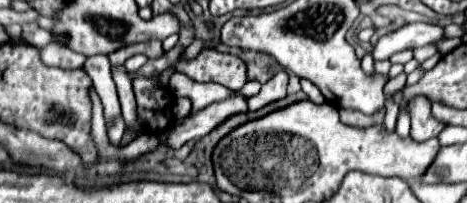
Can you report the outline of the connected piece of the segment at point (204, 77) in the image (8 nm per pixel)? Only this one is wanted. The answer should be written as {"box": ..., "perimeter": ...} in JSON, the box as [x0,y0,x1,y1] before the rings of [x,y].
{"box":[177,49,247,91],"perimeter":[[[205,49],[193,61],[177,63],[177,71],[185,73],[193,81],[215,81],[235,91],[247,81],[245,63],[237,55],[219,53],[217,49]]]}

